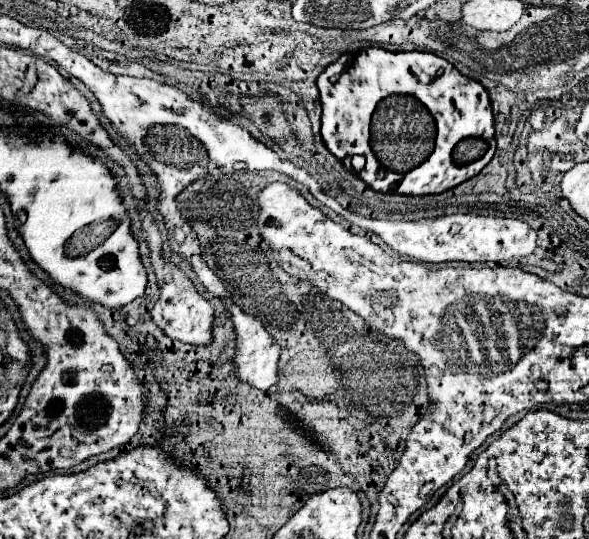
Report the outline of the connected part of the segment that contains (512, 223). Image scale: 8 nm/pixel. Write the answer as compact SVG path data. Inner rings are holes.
M319 189L319 201L329 209L337 211L339 218L349 219L355 225L367 227L369 231L377 233L393 251L397 251L399 255L407 255L415 261L427 261L427 263L441 263L441 261L503 263L505 261L509 263L511 259L521 259L525 255L531 255L537 247L535 245L537 233L525 221L519 221L519 219L485 217L485 215L447 215L447 217L419 219L419 221L375 221L343 209L333 197L325 195L321 189Z

